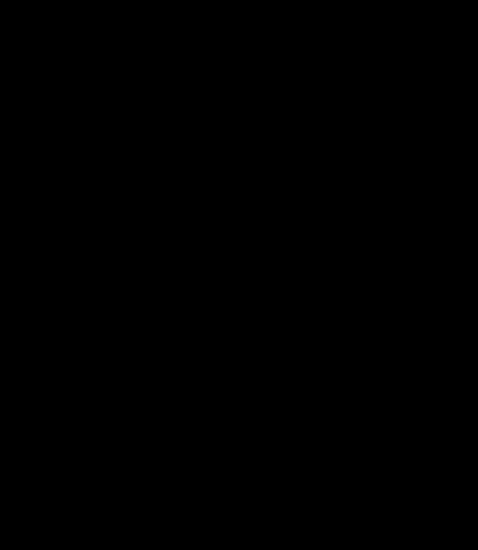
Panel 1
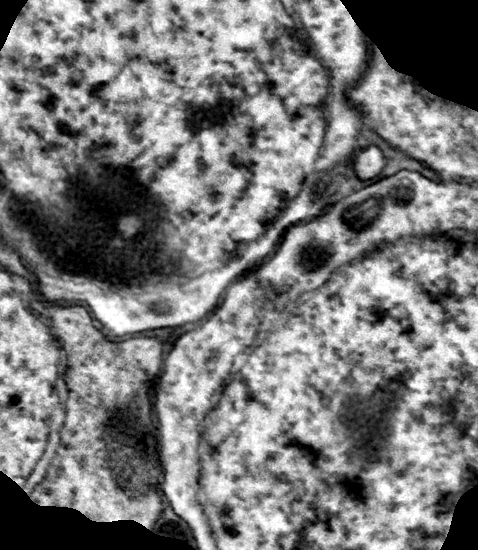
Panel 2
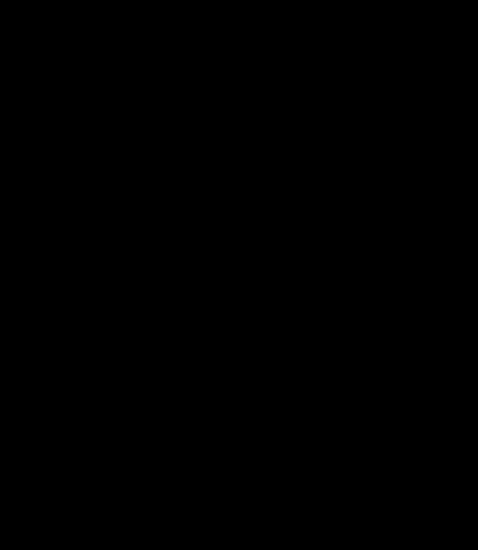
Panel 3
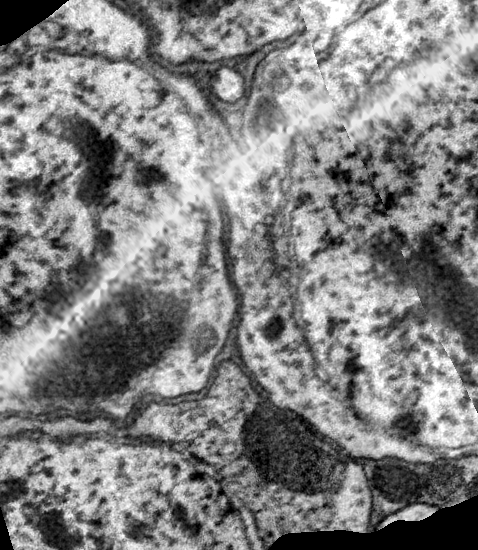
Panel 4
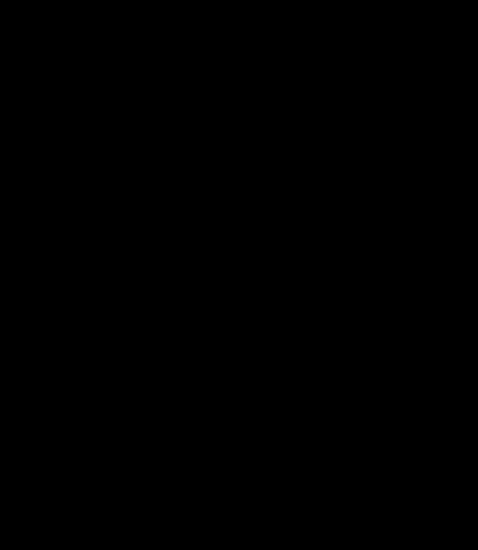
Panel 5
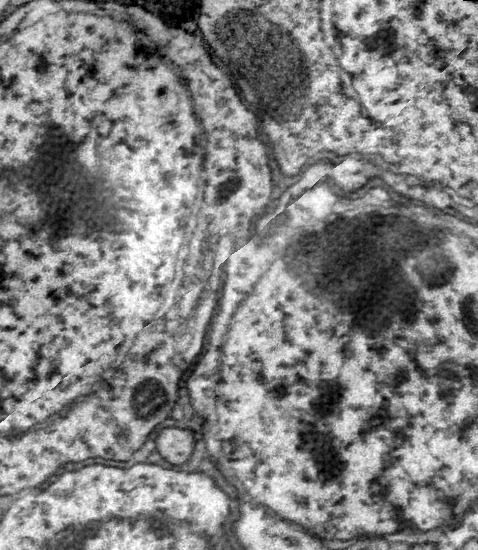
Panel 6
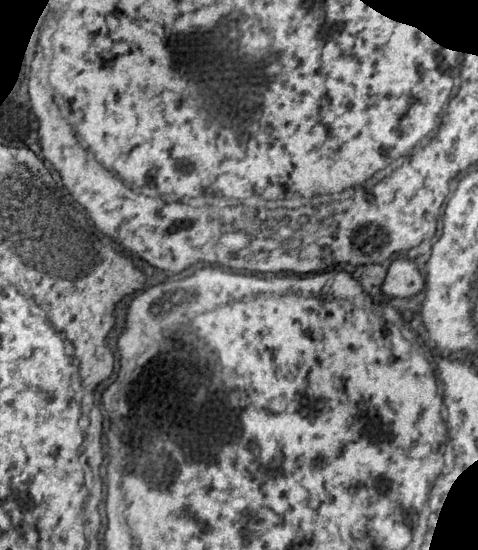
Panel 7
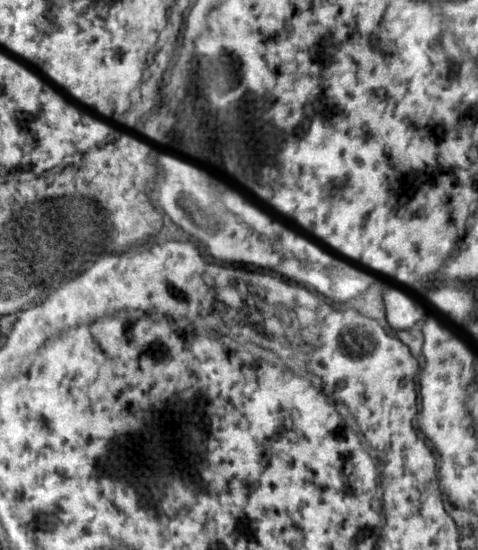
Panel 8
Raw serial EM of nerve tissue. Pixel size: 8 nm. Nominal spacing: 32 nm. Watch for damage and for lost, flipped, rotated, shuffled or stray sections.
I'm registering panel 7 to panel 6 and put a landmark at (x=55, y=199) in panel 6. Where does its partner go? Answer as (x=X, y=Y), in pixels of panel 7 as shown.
(x=236, y=67)

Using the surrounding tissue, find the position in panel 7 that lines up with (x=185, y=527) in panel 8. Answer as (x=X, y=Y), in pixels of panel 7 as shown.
(x=272, y=12)

